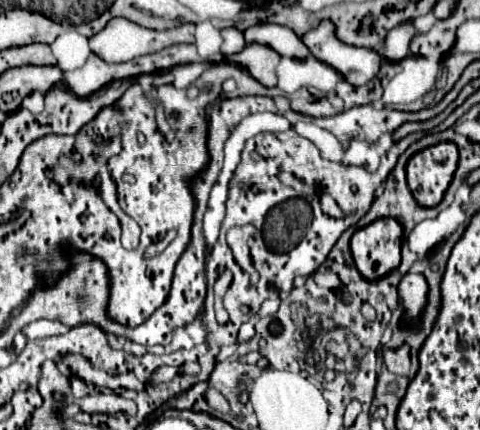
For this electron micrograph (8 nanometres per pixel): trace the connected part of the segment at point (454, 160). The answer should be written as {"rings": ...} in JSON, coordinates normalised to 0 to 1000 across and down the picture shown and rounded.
{"rings":[[[913,333],[867,356],[850,374],[850,435],[875,481],[908,481],[954,388],[954,347],[946,333]]]}

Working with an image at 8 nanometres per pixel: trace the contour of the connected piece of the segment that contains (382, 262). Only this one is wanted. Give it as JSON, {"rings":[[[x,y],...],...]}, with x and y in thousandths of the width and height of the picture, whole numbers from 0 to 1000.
{"rings":[[[788,509],[733,551],[733,598],[750,640],[783,653],[833,616],[838,528],[825,509]]]}

